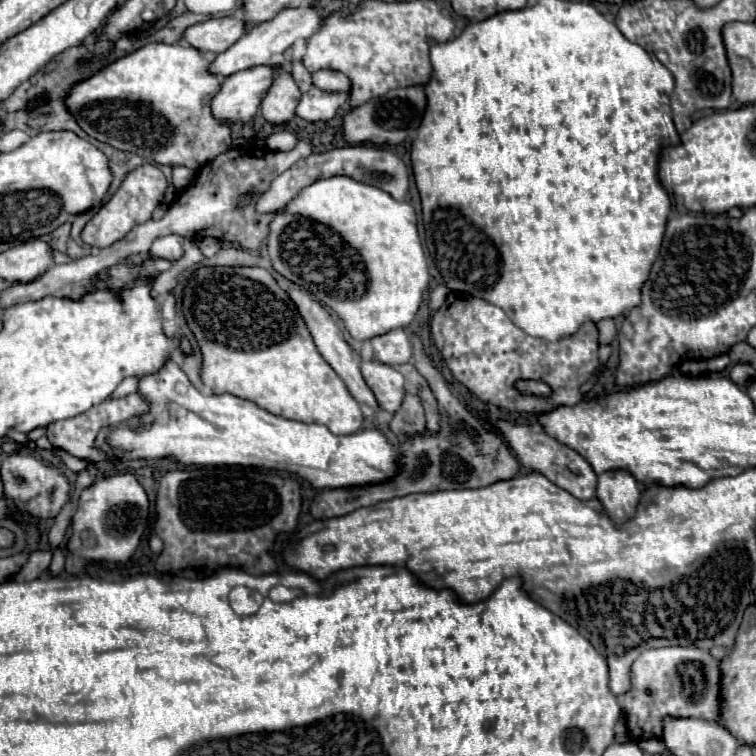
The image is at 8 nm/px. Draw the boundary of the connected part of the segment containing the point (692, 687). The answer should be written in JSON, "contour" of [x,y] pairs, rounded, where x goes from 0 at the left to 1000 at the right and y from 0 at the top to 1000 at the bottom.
{"contour":[[[918,854],[868,857],[849,862],[833,884],[833,913],[817,921],[828,942],[828,963],[836,979],[860,979],[876,974],[878,950],[931,950],[952,952],[952,876],[937,860]]]}

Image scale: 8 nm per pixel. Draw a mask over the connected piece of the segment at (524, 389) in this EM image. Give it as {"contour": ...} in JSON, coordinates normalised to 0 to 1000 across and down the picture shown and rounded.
{"contour":[[[685,503],[680,505],[680,513],[690,521],[709,521],[714,526],[725,526],[730,521],[730,513],[717,503]]]}

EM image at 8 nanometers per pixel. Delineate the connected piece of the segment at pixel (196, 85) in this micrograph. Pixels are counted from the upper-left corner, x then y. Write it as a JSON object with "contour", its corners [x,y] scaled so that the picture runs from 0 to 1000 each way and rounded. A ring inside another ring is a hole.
{"contour":[[[201,56],[138,87],[119,106],[101,111],[87,138],[116,180],[140,188],[156,198],[177,201],[183,206],[204,212],[206,217],[246,220],[259,225],[283,212],[288,204],[307,196],[307,161],[283,156],[278,143],[280,130],[288,124],[296,108],[294,101],[278,95],[278,87],[280,77],[275,77],[275,71],[254,61],[246,61],[241,56],[235,58]]]}

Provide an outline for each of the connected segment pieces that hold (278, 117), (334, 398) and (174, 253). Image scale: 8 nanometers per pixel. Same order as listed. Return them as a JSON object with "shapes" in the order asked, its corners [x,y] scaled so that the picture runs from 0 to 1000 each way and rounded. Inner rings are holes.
{"shapes":[[[[373,95],[362,101],[362,108],[347,132],[347,151],[357,164],[378,164],[392,153],[392,138],[397,132],[399,122],[389,111],[389,103],[384,95]]],[[[299,352],[262,354],[246,373],[243,418],[267,460],[267,505],[283,521],[304,519],[310,524],[336,529],[341,537],[368,550],[405,561],[431,561],[442,574],[468,574],[479,566],[481,548],[474,532],[463,524],[458,508],[439,484],[423,471],[394,407],[354,357]]],[[[217,312],[214,317],[206,317],[204,323],[201,323],[201,328],[198,328],[198,333],[196,333],[196,339],[198,341],[204,341],[204,344],[209,344],[209,341],[214,341],[214,344],[235,344],[235,341],[241,341],[241,320],[243,320],[243,315],[238,315],[238,312]]]]}

